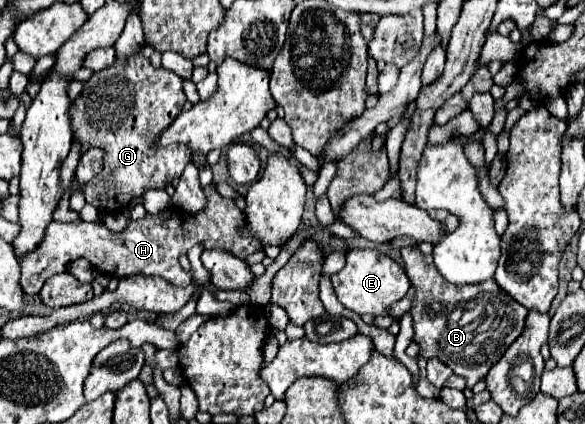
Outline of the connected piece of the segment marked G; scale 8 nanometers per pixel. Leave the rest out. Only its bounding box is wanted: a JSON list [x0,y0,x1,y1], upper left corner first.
[70,53,190,213]

